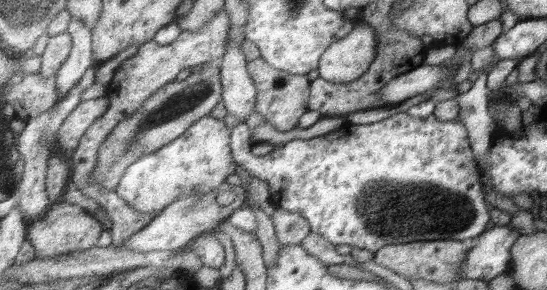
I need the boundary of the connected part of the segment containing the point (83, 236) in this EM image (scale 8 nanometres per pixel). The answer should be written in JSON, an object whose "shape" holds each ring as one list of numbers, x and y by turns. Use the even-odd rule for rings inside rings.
{"shape":[[62,198,64,202,56,202,54,206,50,206,46,218,42,218,40,222,32,222,30,224,30,236,28,242,36,248,36,254,42,258,56,258,60,254,72,254,78,250,90,250,98,246,98,240,104,232,104,224,90,216,86,210,68,204,66,198]]}

